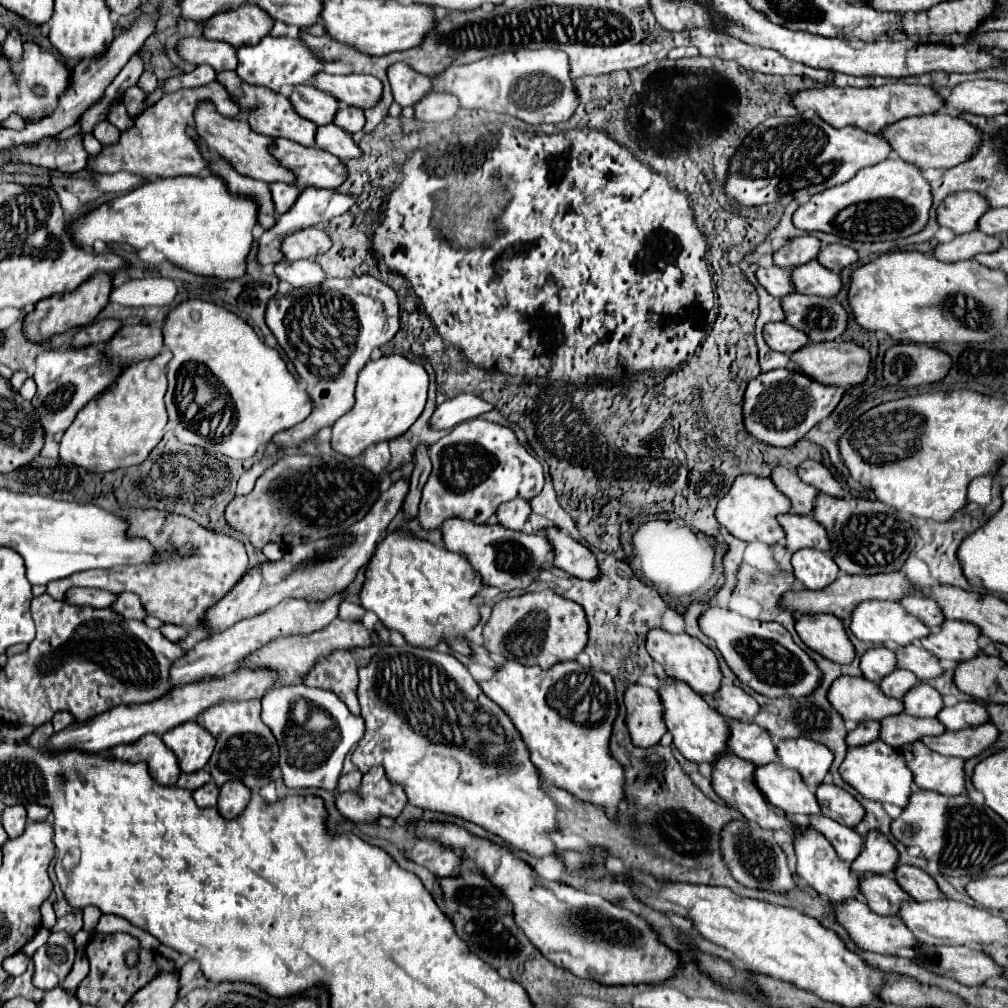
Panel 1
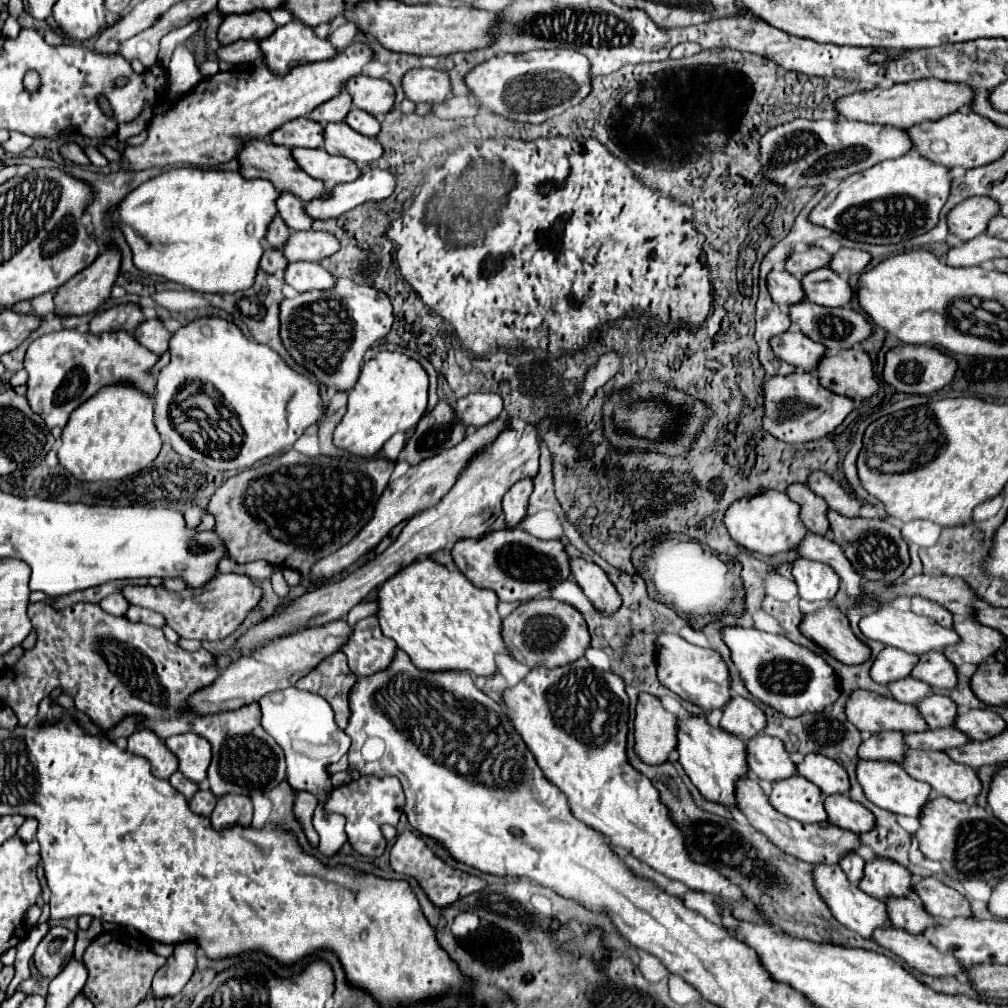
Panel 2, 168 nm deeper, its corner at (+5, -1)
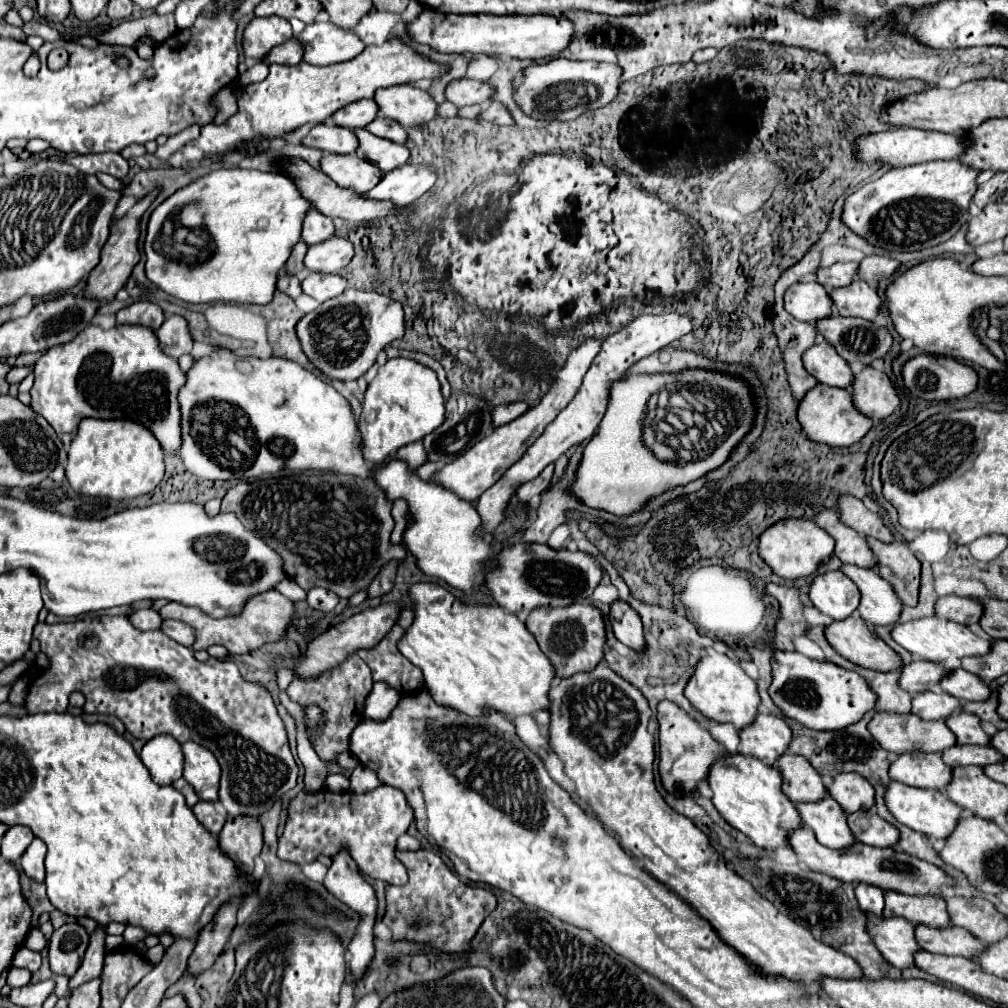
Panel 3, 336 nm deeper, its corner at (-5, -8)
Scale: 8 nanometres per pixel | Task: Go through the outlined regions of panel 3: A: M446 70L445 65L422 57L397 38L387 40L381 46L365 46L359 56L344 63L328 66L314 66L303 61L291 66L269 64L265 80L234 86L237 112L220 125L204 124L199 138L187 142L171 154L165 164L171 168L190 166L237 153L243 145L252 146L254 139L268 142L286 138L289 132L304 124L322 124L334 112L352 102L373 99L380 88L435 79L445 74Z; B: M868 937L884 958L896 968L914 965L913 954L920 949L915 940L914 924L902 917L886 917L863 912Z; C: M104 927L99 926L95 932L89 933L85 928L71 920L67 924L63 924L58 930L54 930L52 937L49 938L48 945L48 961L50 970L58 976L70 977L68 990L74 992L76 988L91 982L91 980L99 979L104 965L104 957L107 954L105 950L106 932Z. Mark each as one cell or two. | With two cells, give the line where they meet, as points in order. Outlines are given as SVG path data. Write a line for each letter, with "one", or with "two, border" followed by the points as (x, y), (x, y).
A: one
B: one
C: two, border (90, 933), (88, 945), (79, 965), (70, 977)

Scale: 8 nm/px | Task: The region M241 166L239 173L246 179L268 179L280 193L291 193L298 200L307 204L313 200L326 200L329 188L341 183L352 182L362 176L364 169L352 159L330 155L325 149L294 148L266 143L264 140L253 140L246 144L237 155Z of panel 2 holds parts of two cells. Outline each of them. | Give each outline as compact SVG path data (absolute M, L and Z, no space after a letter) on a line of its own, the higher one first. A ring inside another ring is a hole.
M253 140L246 144L237 155L237 160L241 166L239 173L246 176L246 179L268 179L280 193L291 193L298 200L307 204L313 200L326 200L329 196L329 187L324 181L318 178L310 177L308 173L302 170L298 162L294 160L292 149L281 145L266 143L264 140Z
M321 147L294 148L292 154L305 173L324 181L329 188L352 182L361 177L364 172L363 167L352 159L330 155Z

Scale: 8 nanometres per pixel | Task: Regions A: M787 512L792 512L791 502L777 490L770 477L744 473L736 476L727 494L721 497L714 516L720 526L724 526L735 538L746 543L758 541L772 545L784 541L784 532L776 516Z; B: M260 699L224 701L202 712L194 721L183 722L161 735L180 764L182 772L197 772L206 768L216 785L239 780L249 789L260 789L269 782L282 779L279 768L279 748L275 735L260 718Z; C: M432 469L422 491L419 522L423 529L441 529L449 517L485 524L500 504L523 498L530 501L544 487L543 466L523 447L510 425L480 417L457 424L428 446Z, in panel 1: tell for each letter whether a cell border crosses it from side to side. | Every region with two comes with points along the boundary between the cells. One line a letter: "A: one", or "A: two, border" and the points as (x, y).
A: one
B: two, border (196, 720), (215, 740), (205, 767)
C: one

